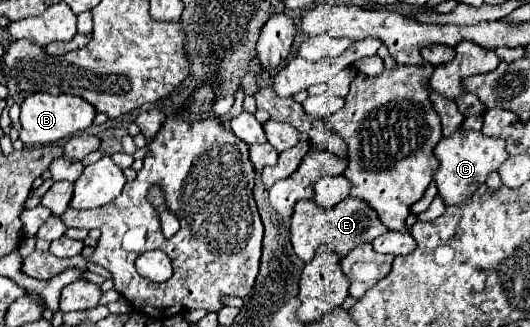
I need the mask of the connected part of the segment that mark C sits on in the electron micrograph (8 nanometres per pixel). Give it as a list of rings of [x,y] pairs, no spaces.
[[[459,129],[451,137],[443,137],[439,145],[435,147],[435,157],[439,159],[439,171],[435,173],[435,183],[439,189],[439,195],[443,197],[445,205],[461,205],[465,203],[475,191],[485,185],[489,175],[493,171],[499,171],[499,167],[507,161],[507,149],[503,139],[485,137],[481,131],[463,131]]]

